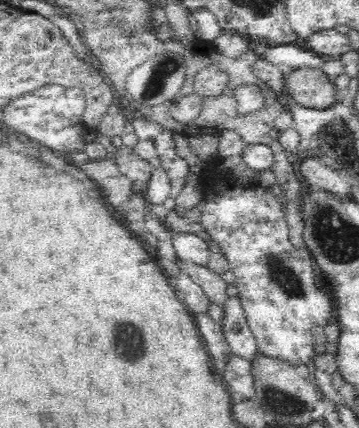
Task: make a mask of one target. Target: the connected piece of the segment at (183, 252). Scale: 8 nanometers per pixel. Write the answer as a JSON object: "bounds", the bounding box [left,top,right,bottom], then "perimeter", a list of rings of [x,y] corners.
{"bounds":[171,231,209,266],"perimeter":[[[177,231],[171,233],[177,259],[184,264],[206,266],[209,260],[209,241],[194,232]]]}

